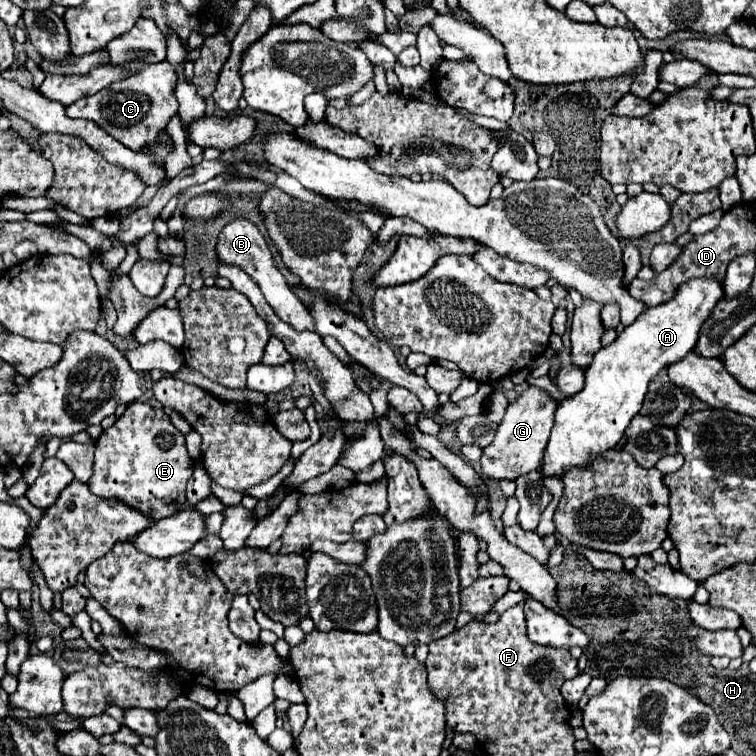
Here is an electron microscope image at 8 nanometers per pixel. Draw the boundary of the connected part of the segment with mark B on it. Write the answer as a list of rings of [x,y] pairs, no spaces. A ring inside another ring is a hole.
[[[235,217],[233,221],[229,221],[223,231],[219,233],[219,241],[217,241],[217,257],[221,263],[227,265],[239,265],[261,289],[261,293],[265,295],[265,301],[275,309],[275,313],[289,325],[293,325],[297,331],[303,329],[311,329],[313,331],[313,319],[311,315],[305,311],[305,307],[301,305],[301,301],[293,295],[293,291],[289,289],[285,277],[281,275],[279,267],[273,261],[273,253],[269,249],[267,239],[263,237],[263,233],[259,231],[259,227],[245,219],[245,217]]]

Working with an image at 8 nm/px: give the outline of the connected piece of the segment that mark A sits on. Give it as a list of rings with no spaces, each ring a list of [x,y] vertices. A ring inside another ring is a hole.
[[[691,279],[677,289],[677,297],[645,309],[611,345],[601,347],[593,355],[593,363],[585,369],[585,387],[577,395],[561,399],[557,405],[555,425],[539,467],[541,479],[561,479],[573,467],[585,469],[593,457],[613,449],[621,441],[629,421],[643,405],[649,381],[663,367],[679,361],[695,347],[701,323],[721,297],[723,289],[717,279]]]

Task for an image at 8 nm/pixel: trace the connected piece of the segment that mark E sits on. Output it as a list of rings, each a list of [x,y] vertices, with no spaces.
[[[133,401],[115,425],[105,429],[97,439],[89,489],[97,497],[125,501],[157,521],[183,509],[185,487],[191,475],[193,461],[185,449],[185,437],[169,421],[169,415],[149,403]]]

